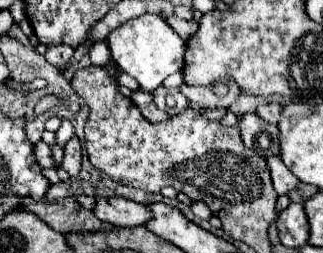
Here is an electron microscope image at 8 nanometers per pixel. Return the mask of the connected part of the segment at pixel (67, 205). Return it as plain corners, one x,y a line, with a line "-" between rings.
21,197
23,209
39,209
39,217
59,233
81,233
81,231
105,231
107,223
99,221
89,209
83,209
73,197
57,201
35,201
33,197

